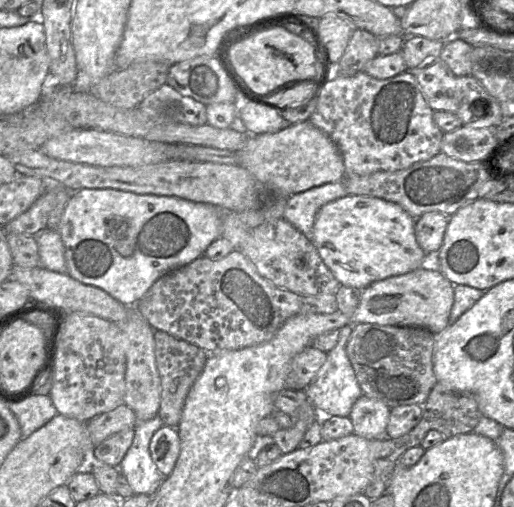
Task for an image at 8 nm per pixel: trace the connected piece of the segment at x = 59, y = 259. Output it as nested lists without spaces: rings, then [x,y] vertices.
[[[44,228],[34,235],[40,257],[40,265],[58,273],[67,273],[64,244],[58,230]]]

